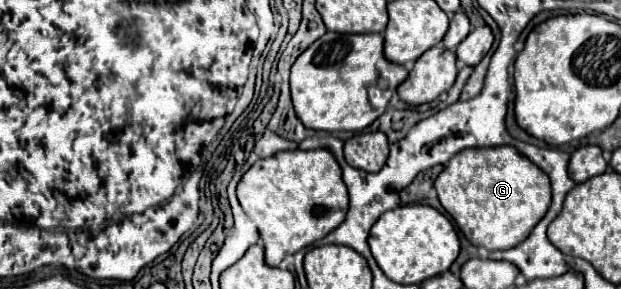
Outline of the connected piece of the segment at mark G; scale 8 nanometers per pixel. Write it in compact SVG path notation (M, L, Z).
M511 145L483 147L483 149L475 147L475 149L459 151L457 155L451 157L447 167L435 179L435 189L443 209L453 217L453 221L457 223L461 233L467 237L467 241L475 247L485 247L487 251L509 249L525 241L531 229L541 221L541 217L545 215L551 203L549 177Z

